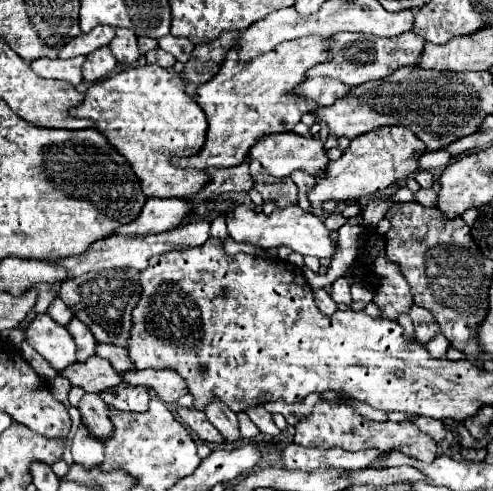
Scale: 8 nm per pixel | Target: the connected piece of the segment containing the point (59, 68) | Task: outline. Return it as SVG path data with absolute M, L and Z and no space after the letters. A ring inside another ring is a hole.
M40 58L40 60L34 60L30 66L42 78L64 80L64 82L70 82L72 86L78 86L82 82L82 72L80 72L82 62L84 62L84 58L72 58L72 60Z

